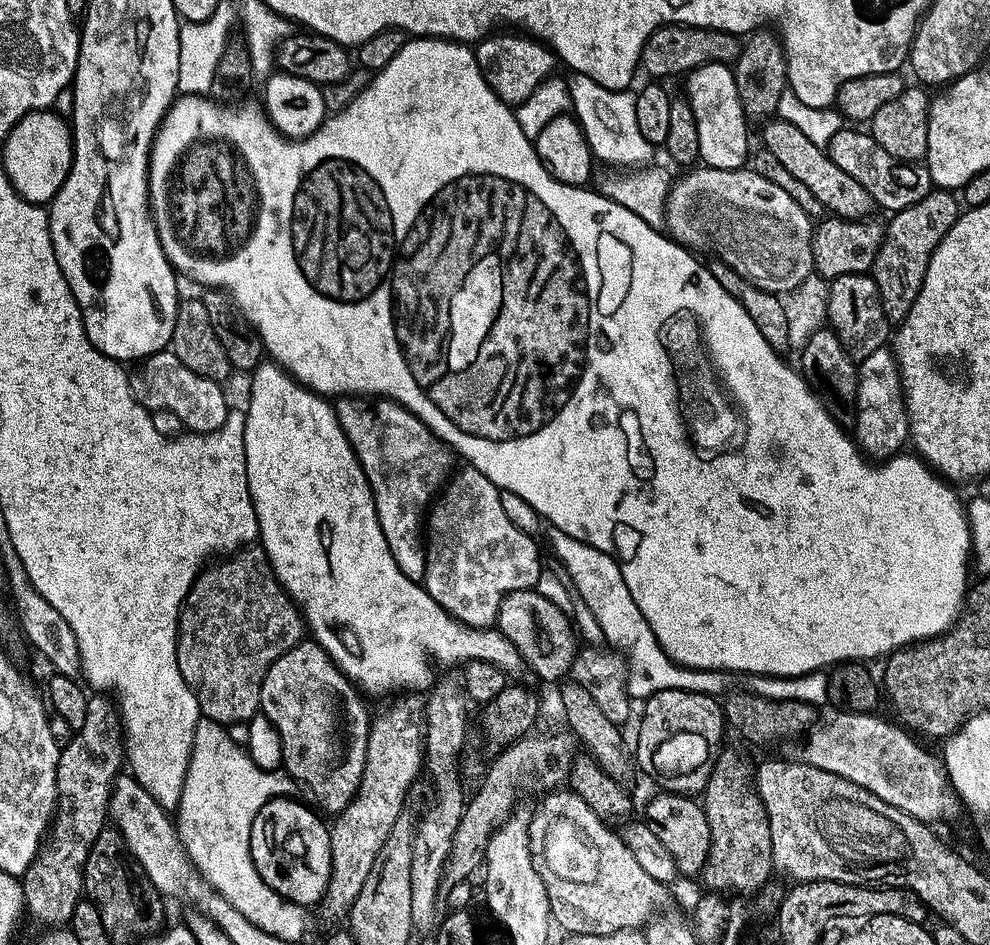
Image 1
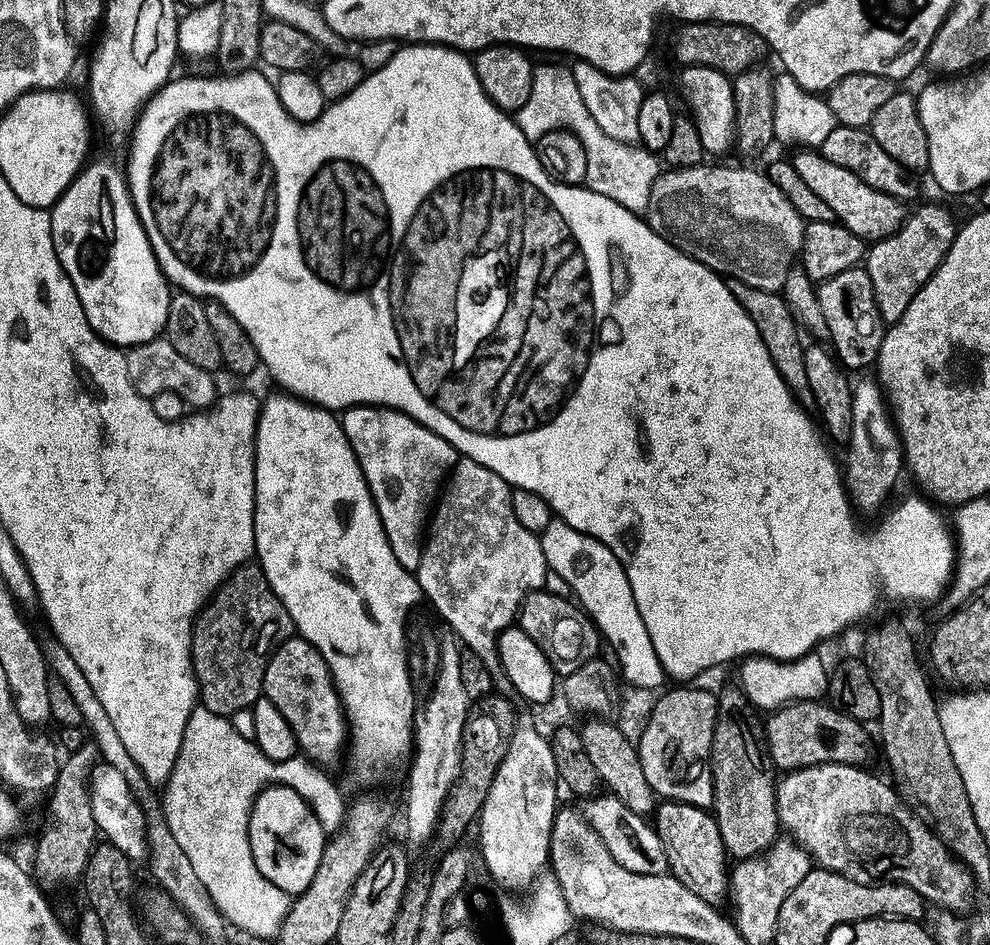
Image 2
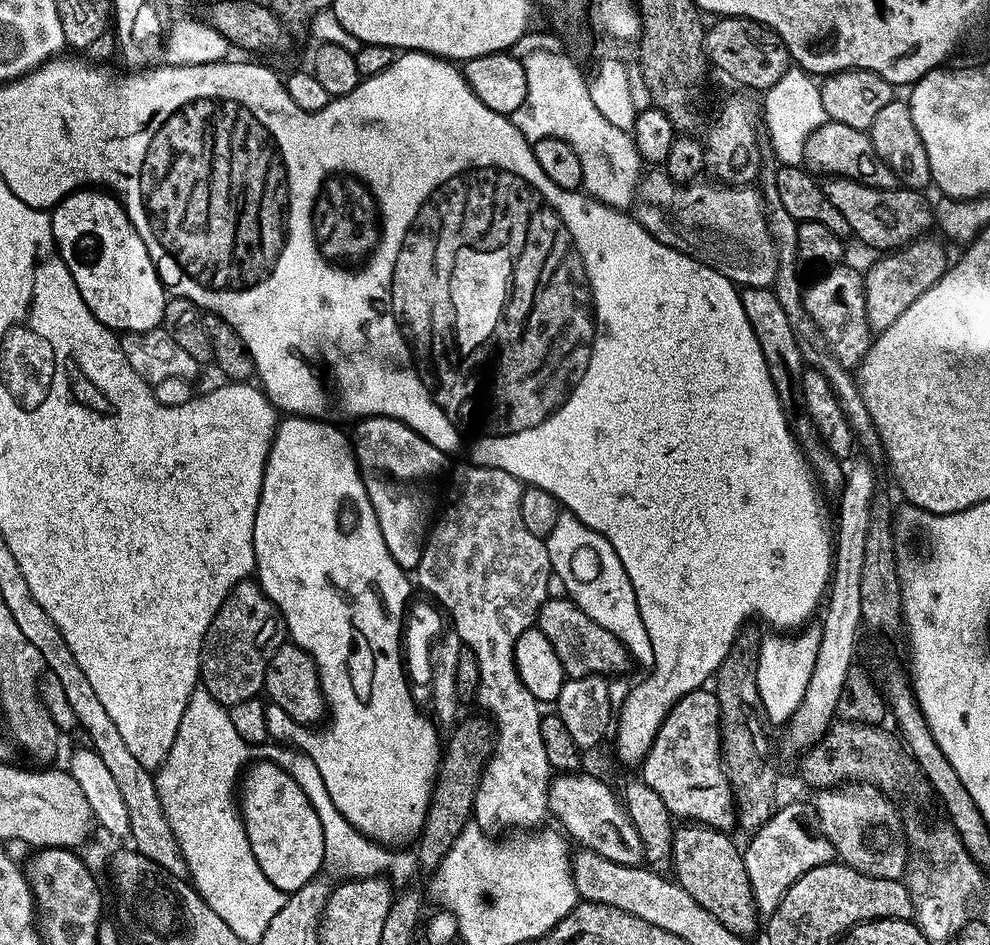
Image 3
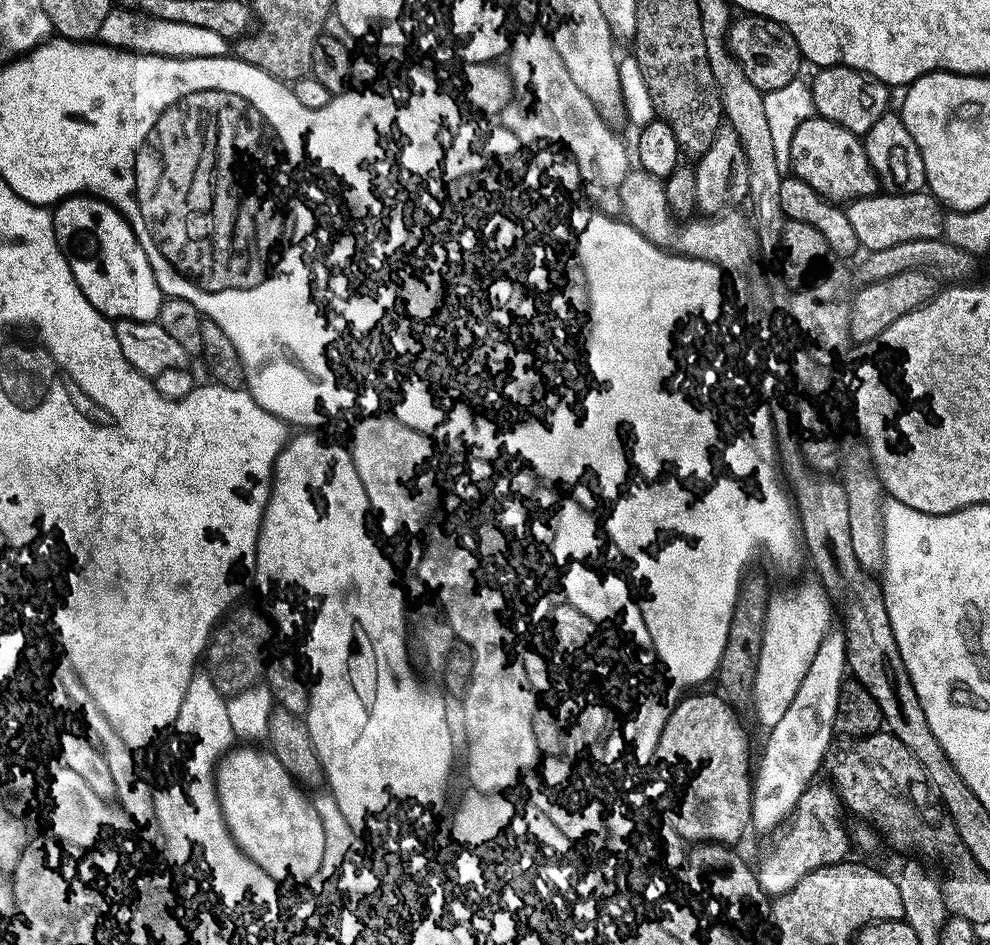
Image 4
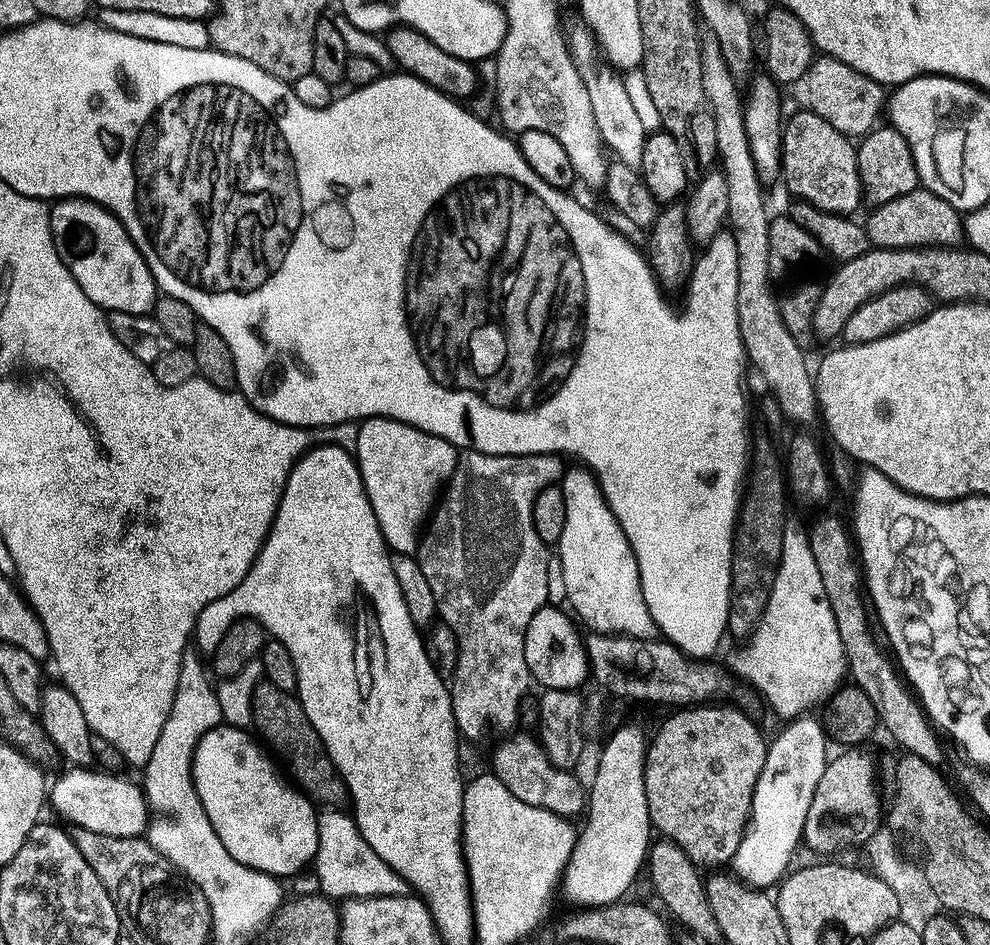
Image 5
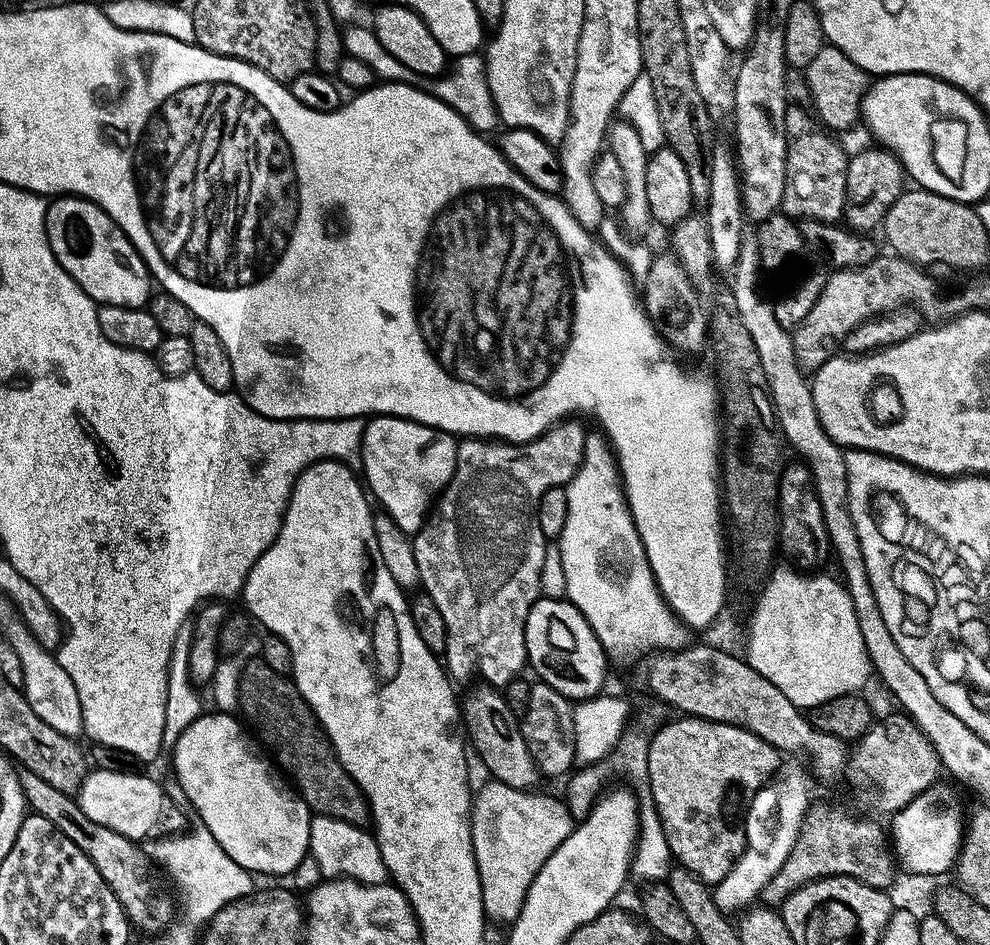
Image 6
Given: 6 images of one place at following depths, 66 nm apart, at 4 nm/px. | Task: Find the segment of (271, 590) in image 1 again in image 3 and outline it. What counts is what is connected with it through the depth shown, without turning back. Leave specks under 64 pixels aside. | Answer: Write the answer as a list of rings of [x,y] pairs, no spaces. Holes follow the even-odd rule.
[[[255,579],[243,580],[218,610],[204,639],[200,679],[214,702],[226,709],[257,699],[264,692],[270,658],[286,636],[284,617]]]

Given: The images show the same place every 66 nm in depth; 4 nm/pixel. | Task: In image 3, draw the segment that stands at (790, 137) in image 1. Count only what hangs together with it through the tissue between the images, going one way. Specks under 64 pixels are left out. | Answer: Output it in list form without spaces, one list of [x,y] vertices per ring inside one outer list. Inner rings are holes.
[[[832,178],[827,183],[823,185],[826,198],[849,222],[851,235],[872,248],[895,250],[927,233],[933,227],[933,209],[916,192],[883,192],[880,188],[867,188],[857,180],[843,178]]]

